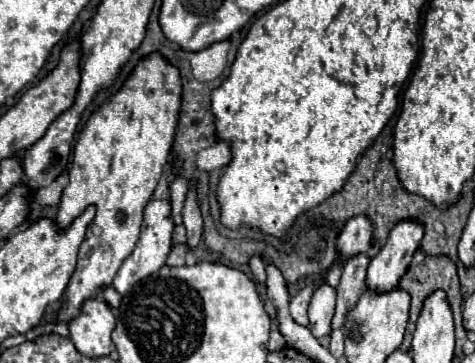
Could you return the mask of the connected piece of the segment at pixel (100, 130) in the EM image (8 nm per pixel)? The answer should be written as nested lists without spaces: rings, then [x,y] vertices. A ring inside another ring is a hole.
[[[150,53],[138,61],[134,71],[126,77],[122,87],[108,97],[106,103],[102,103],[86,121],[82,127],[76,145],[74,145],[74,159],[70,167],[70,183],[62,191],[60,211],[56,217],[56,223],[60,229],[68,227],[76,215],[82,213],[82,209],[90,203],[96,205],[96,217],[88,225],[88,233],[84,243],[78,251],[78,265],[76,271],[68,283],[66,289],[66,305],[60,309],[58,319],[70,321],[80,313],[80,305],[88,297],[96,297],[102,285],[110,285],[116,271],[120,269],[122,261],[132,253],[142,225],[142,211],[144,205],[150,201],[162,173],[164,165],[168,163],[168,153],[172,149],[176,125],[178,125],[178,111],[180,111],[180,95],[182,95],[182,83],[180,83],[180,71],[174,67],[162,53]]]

